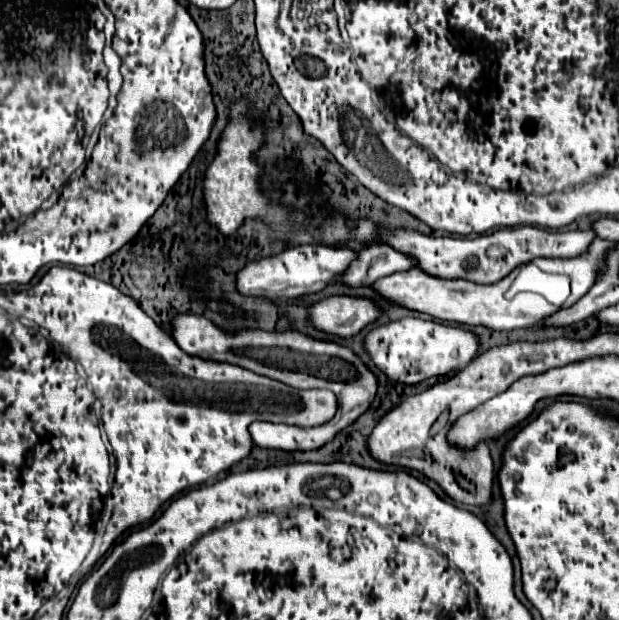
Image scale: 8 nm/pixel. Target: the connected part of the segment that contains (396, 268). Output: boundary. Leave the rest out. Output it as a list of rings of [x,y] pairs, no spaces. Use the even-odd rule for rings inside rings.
[[[378,244],[358,252],[358,258],[350,264],[346,274],[340,276],[340,280],[348,286],[368,286],[368,284],[374,284],[378,278],[390,276],[394,272],[402,272],[402,270],[412,270],[412,268],[414,268],[414,262],[410,256],[386,244]]]

